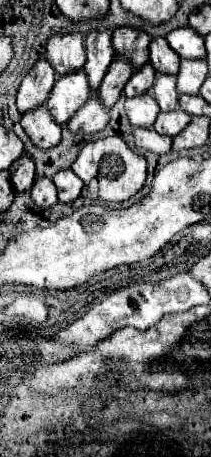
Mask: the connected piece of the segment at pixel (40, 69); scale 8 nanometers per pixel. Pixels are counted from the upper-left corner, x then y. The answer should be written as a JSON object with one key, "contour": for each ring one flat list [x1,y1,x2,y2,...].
{"contour":[[41,57,33,69,25,75,19,91,17,91,17,109,19,113,31,111,39,105,43,105,51,93,51,87,55,83,55,69,51,63]]}

